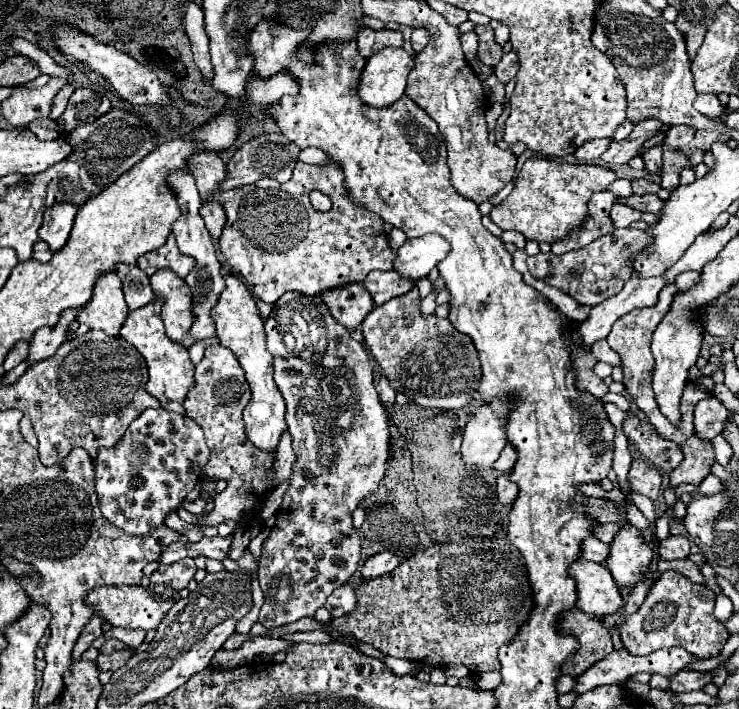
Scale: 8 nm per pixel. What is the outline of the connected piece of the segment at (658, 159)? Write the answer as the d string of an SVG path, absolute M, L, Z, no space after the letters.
M654 145L648 151L644 151L642 159L644 159L648 171L652 171L652 173L660 171L662 169L662 145Z

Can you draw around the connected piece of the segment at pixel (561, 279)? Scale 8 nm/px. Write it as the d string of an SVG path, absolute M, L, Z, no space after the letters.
M632 227L616 229L614 233L608 233L578 251L570 251L564 255L554 255L554 253L532 255L528 257L528 269L536 279L552 287L558 287L560 291L574 297L578 303L592 307L616 295L624 287L624 283L632 277L632 259L630 259L632 253L640 251L640 247L644 247L644 243L650 241L652 235L646 231L632 229Z

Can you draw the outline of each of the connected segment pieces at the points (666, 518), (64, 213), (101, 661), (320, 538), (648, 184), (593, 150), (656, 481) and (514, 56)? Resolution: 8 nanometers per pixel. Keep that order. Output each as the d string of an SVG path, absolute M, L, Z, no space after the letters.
M666 507L666 511L656 519L656 535L660 541L670 535L670 521L672 521L672 507Z
M56 205L46 213L44 225L40 227L40 239L50 245L50 251L56 253L68 241L76 209L72 205Z
M126 647L126 649L122 649L122 651L114 651L112 655L98 655L96 663L98 663L98 667L100 667L102 671L106 671L106 669L118 671L122 665L128 663L128 659L130 659L134 653L136 653L136 649Z
M320 301L320 345L308 345L308 349L304 349L304 345L296 345L296 349L292 349L292 345L288 345L288 341L284 341L284 333L292 333L292 325L288 325L288 321L284 321L284 317L280 317L280 309L276 309L276 303L274 303L272 313L264 321L264 329L266 329L266 349L274 357L274 361L272 361L274 381L276 381L276 385L278 385L284 401L286 401L286 407L288 407L286 423L288 423L288 433L292 437L292 449L296 453L296 463L292 467L290 487L288 487L288 491L284 493L284 499L282 499L284 505L276 513L276 525L270 529L268 539L262 545L262 557L260 557L258 573L256 573L258 583L262 587L262 593L264 593L264 605L260 609L258 621L266 627L274 627L274 625L284 625L284 623L290 623L290 621L298 621L302 617L312 617L314 611L326 603L326 597L356 573L356 567L358 567L358 561L360 561L360 535L356 533L356 529L352 525L352 511L364 501L364 497L368 497L372 491L376 491L378 483L382 481L384 471L386 471L386 461L390 457L390 447L388 447L390 435L388 435L386 411L384 411L384 407L380 403L380 397L378 397L378 393L374 389L374 383L372 383L374 381L374 367L370 365L370 355L366 353L362 343L352 339L352 333L344 325L334 321L334 317L328 313L328 307L324 307L324 301Z
M634 179L632 181L632 191L636 195L646 195L646 193L658 193L660 185L654 183L654 181L648 181L648 179Z
M592 139L592 141L586 141L580 149L576 149L576 157L580 161L598 159L608 149L610 143L612 143L612 139Z
M636 457L632 461L628 479L630 479L630 487L632 487L634 493L646 495L650 499L656 499L658 497L660 485L662 485L662 475L660 475L660 471L656 467L648 465L644 459Z
M508 51L508 53L504 53L504 57L500 59L500 63L496 65L494 73L496 73L498 81L508 83L508 81L518 73L518 67L520 67L518 53L516 53L516 51Z

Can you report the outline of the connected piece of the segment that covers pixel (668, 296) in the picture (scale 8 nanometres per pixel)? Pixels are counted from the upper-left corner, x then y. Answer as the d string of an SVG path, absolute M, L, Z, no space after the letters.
M668 285L660 291L660 297L658 297L658 303L652 305L652 307L646 307L646 309L636 309L636 311L630 311L628 315L620 317L610 335L606 337L608 339L608 345L620 355L622 359L622 369L624 369L624 385L628 389L628 393L632 395L632 399L636 401L636 405L646 413L648 421L656 427L658 435L660 437L666 437L678 445L682 445L692 433L694 433L694 407L698 405L698 401L706 399L710 393L698 389L694 383L688 383L685 385L682 394L682 403L680 403L680 411L682 411L682 423L680 427L674 427L672 423L666 421L666 417L658 411L658 405L654 401L654 391L652 391L652 351L650 351L650 345L652 345L652 333L654 329L658 327L658 323L664 319L664 315L668 313L670 305L672 305L672 299L674 299L674 285Z

